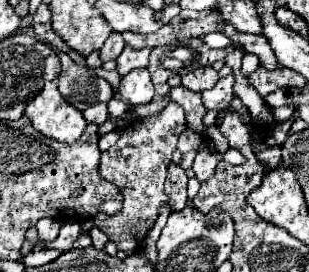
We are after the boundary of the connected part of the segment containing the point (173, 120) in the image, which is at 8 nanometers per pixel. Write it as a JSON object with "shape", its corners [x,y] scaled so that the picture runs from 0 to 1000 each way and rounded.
{"shape":[[[550,379],[531,408],[492,430],[440,430],[408,452],[401,489],[362,533],[350,555],[324,577],[324,651],[375,680],[401,724],[395,776],[369,798],[350,798],[343,783],[304,790],[304,827],[350,864],[356,886],[375,893],[382,915],[408,930],[440,930],[460,908],[460,886],[472,879],[472,857],[498,835],[518,761],[544,754],[544,717],[531,710],[531,665],[537,629],[557,592],[557,563],[570,555],[570,526],[583,489],[602,474],[595,445],[595,401],[576,379]]]}

